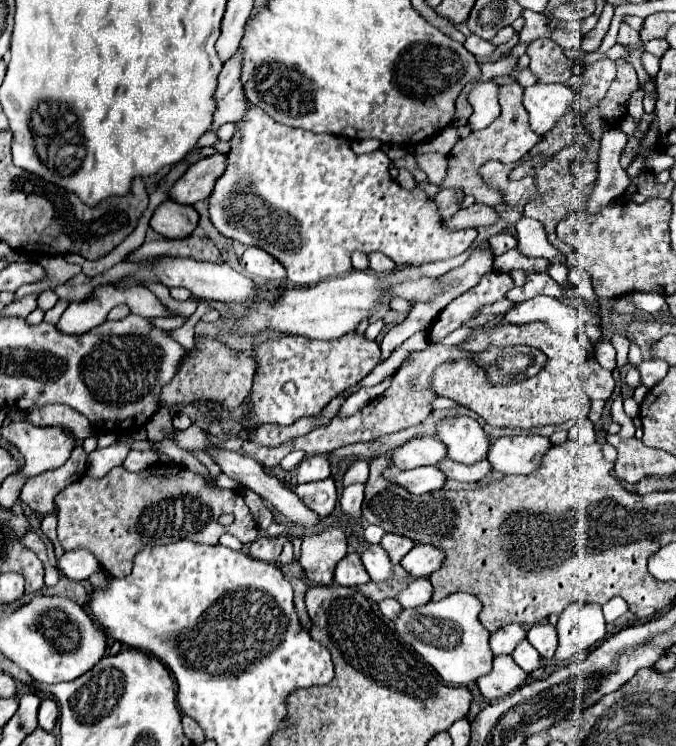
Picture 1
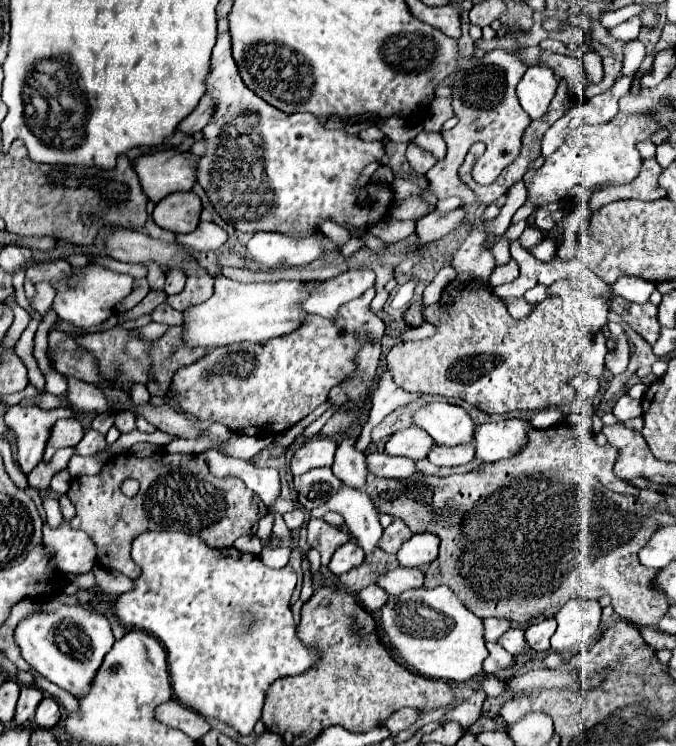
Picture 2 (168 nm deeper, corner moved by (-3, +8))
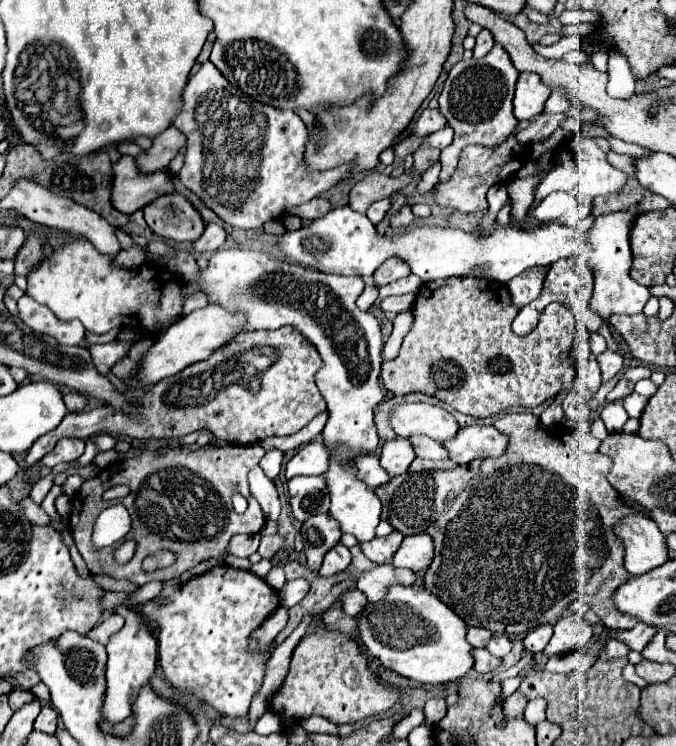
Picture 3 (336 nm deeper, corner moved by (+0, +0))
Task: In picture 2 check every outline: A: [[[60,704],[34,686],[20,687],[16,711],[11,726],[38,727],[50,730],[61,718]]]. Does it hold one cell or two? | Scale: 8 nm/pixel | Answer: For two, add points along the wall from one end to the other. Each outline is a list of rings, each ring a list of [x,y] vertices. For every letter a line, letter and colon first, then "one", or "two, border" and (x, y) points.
A: two, border (44, 695), (36, 705), (36, 710), (33, 713), (33, 726)

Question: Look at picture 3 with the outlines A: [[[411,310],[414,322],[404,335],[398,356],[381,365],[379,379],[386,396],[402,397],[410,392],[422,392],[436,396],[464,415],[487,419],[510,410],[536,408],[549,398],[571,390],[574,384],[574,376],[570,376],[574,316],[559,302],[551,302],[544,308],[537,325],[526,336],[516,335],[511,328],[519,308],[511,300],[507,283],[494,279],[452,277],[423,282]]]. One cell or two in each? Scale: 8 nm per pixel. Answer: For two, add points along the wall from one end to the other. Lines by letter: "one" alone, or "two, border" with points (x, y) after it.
A: one

